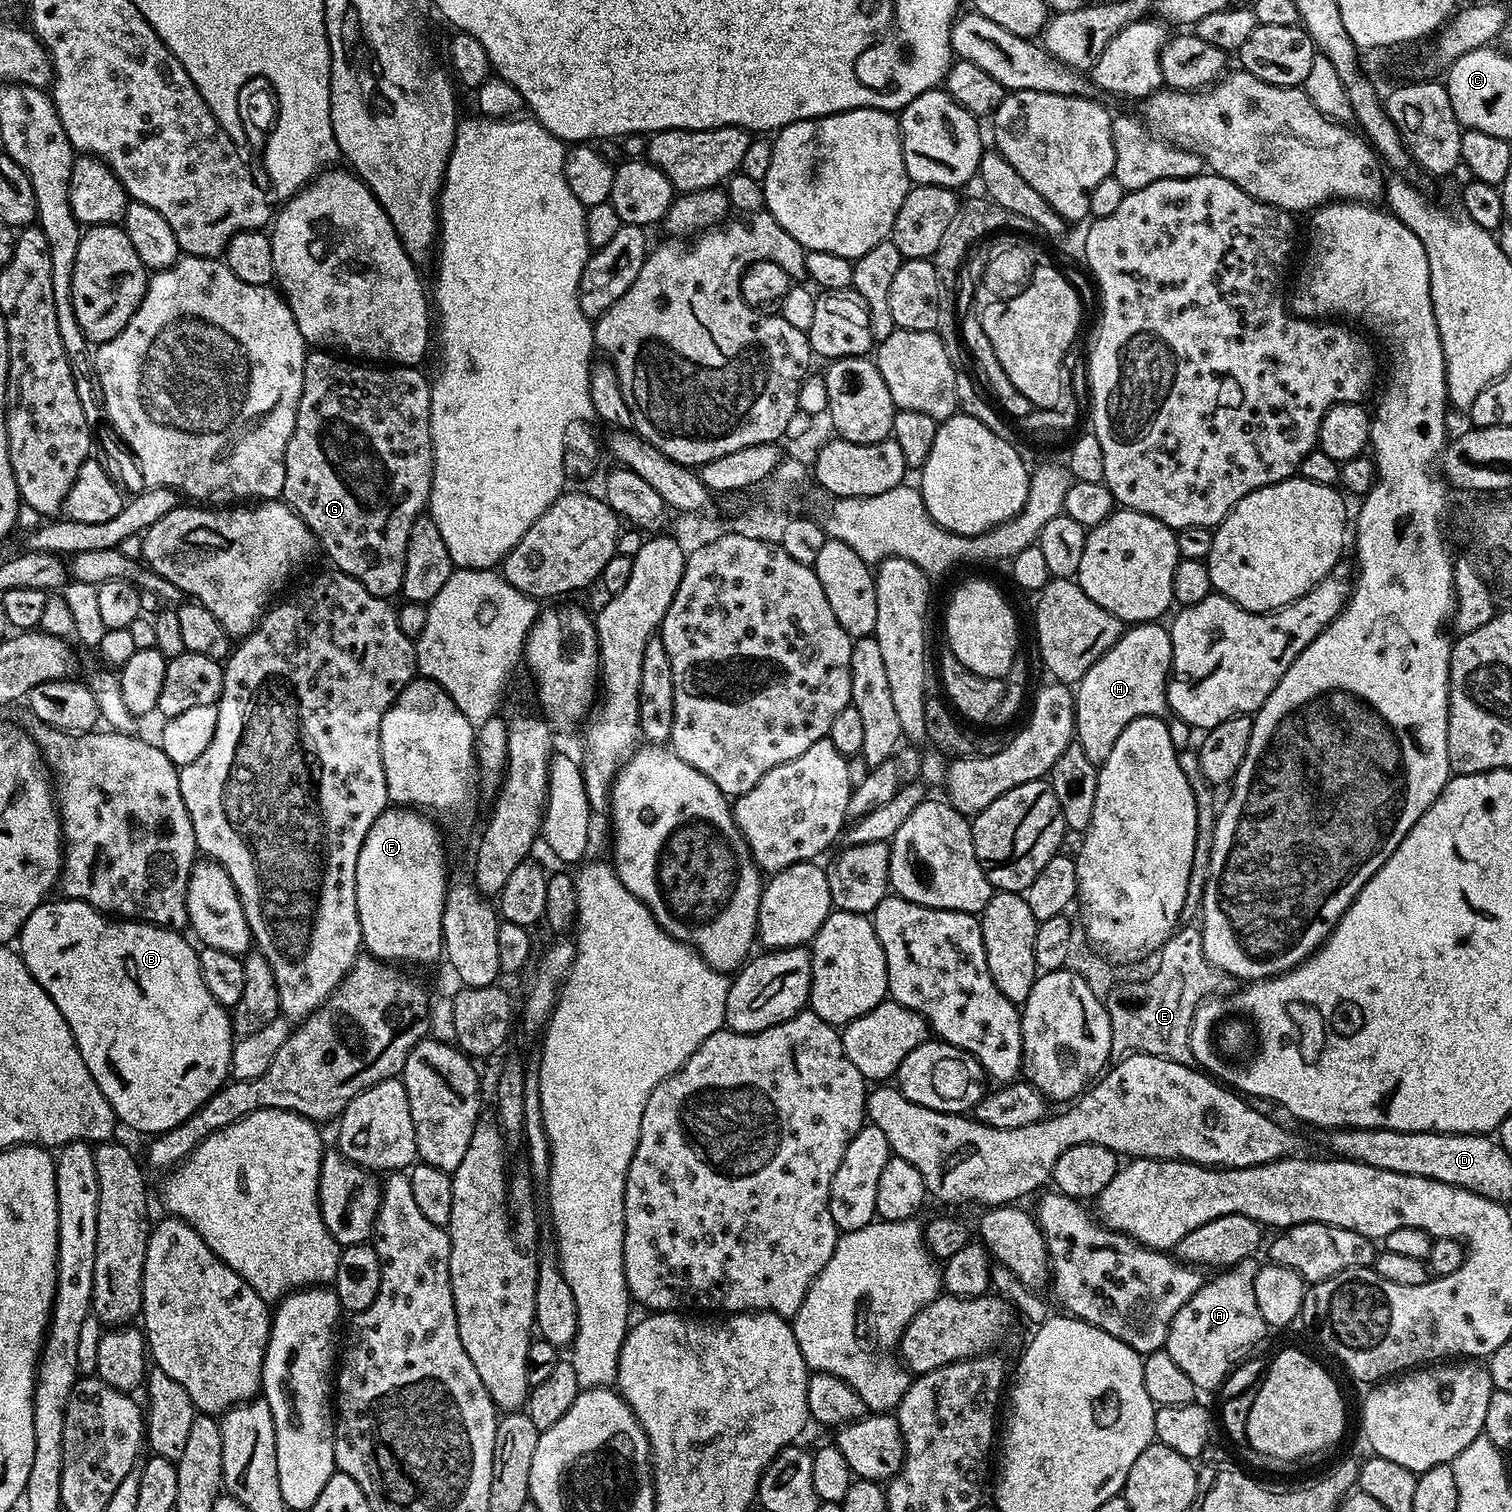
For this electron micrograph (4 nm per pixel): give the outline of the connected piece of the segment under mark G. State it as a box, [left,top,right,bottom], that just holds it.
[283,350,432,598]

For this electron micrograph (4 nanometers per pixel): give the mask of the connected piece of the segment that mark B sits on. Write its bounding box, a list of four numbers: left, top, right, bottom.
[18,899,234,1134]

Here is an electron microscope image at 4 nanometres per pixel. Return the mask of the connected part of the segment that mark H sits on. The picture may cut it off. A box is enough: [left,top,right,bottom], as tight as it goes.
[1074,622,1172,766]

